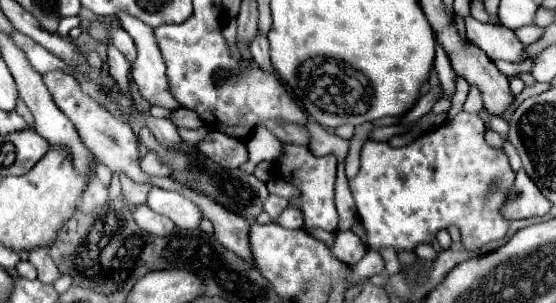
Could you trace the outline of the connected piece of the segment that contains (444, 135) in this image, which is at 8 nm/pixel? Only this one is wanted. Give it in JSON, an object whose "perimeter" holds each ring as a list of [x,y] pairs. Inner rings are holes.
{"perimeter":[[[460,111],[454,117],[452,125],[442,125],[434,131],[428,131],[410,145],[390,147],[382,141],[364,143],[360,171],[348,183],[356,201],[360,223],[366,231],[368,247],[372,251],[380,251],[382,247],[392,247],[396,251],[414,251],[416,245],[430,243],[440,229],[448,229],[450,225],[460,227],[462,243],[470,251],[476,251],[482,245],[502,239],[506,235],[510,221],[500,217],[500,207],[514,181],[514,171],[510,169],[504,151],[486,145],[484,131],[486,127],[476,115]],[[492,183],[496,183],[496,191],[488,195]]]}

